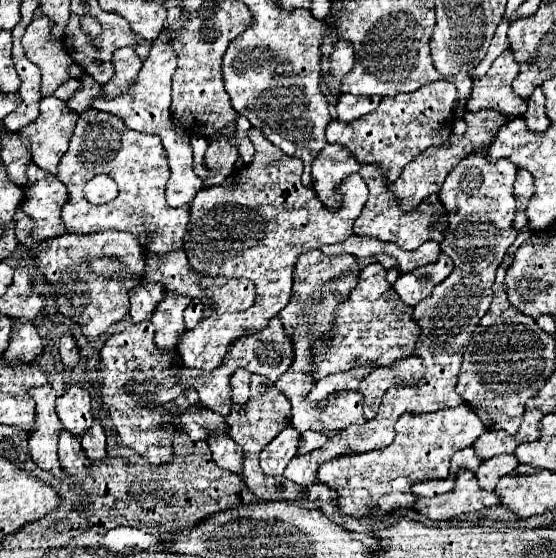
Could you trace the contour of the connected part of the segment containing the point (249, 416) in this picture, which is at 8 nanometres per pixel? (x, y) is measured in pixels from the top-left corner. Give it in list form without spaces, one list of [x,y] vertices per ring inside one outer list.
[[[252,375],[252,383],[250,383],[250,391],[252,397],[248,403],[232,405],[232,411],[228,415],[228,425],[230,425],[230,437],[242,447],[244,457],[248,455],[257,456],[261,451],[286,427],[290,425],[290,405],[288,399],[274,387],[272,381],[268,381],[266,377],[260,375]]]

